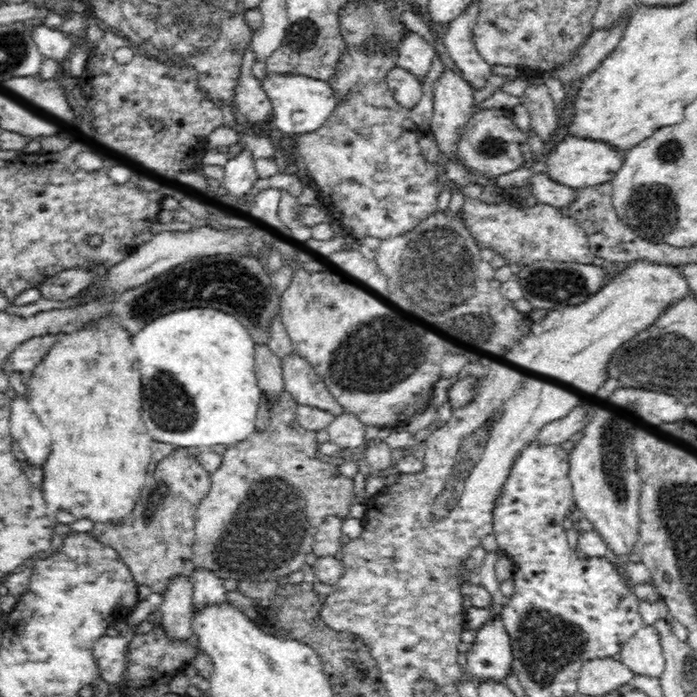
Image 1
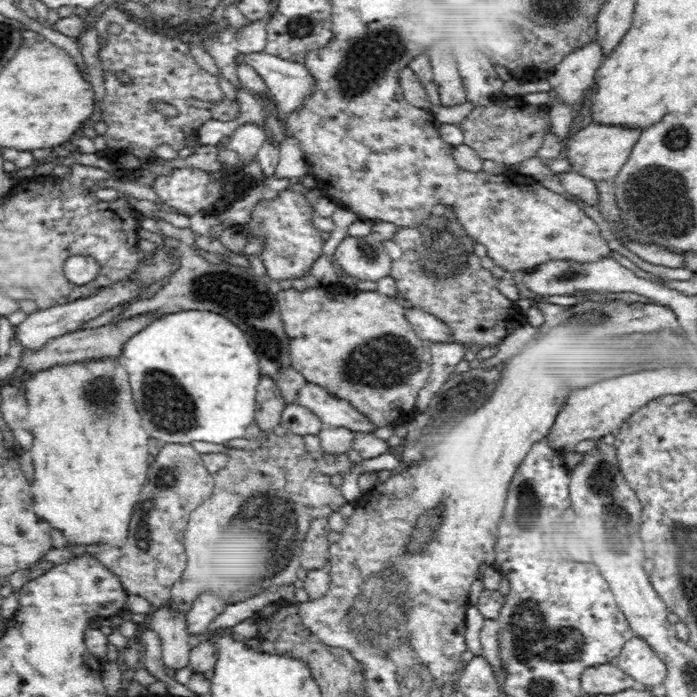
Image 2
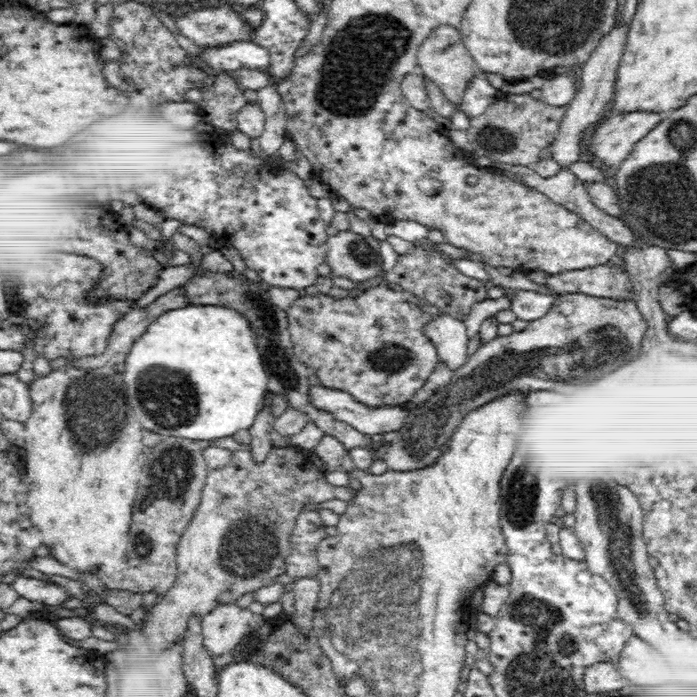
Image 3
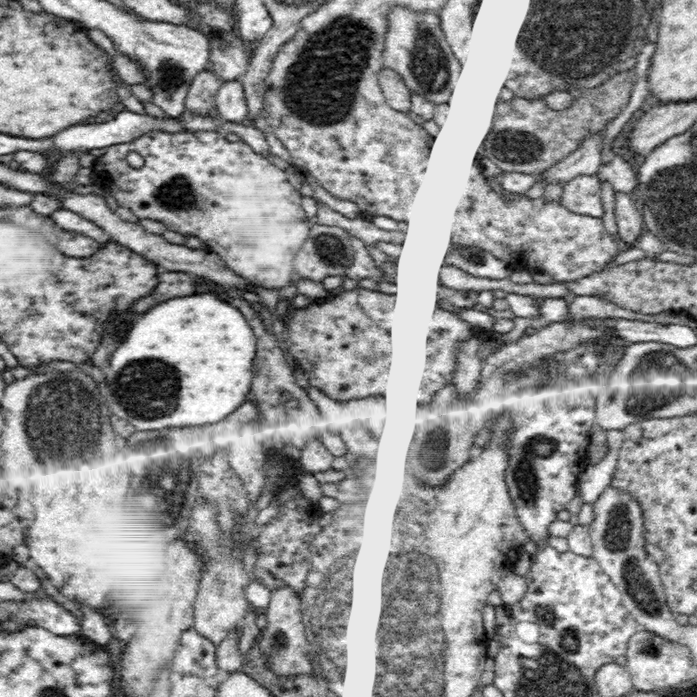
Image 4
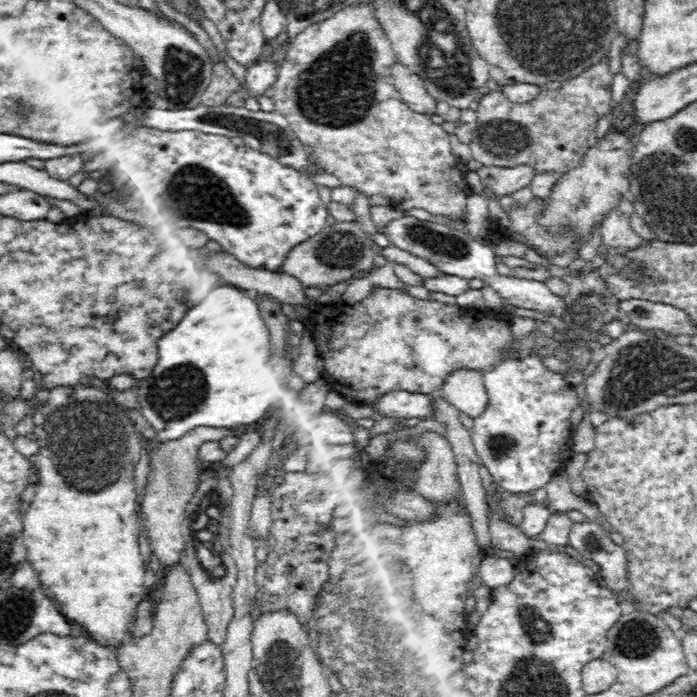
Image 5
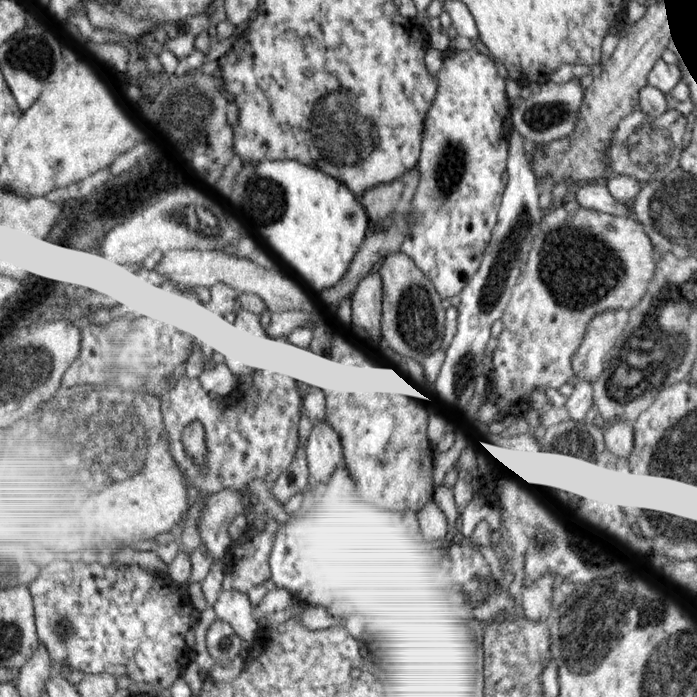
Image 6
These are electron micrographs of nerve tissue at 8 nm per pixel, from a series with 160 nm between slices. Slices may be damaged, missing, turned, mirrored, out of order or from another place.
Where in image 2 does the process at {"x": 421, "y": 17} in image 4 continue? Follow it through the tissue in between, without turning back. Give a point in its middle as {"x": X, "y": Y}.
{"x": 443, "y": 62}

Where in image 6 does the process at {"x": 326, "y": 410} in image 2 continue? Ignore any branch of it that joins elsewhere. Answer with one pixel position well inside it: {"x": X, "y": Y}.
{"x": 322, "y": 449}

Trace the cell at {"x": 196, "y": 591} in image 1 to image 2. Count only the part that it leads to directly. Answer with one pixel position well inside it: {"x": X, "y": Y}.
{"x": 207, "y": 607}

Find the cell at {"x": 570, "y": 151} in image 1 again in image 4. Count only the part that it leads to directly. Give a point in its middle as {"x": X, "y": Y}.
{"x": 661, "y": 122}

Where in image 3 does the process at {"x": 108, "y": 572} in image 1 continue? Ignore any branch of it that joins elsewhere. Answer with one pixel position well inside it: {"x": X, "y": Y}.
{"x": 32, "y": 696}

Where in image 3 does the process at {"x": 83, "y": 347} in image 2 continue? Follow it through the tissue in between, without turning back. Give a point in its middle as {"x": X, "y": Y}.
{"x": 131, "y": 327}

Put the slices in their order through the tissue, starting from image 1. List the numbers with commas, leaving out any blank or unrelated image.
1, 2, 3, 4, 5, 6

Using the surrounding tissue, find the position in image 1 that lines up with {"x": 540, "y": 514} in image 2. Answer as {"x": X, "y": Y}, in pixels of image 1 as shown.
{"x": 545, "y": 504}

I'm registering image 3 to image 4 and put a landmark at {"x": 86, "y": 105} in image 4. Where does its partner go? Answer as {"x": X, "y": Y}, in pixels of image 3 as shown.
{"x": 103, "y": 107}

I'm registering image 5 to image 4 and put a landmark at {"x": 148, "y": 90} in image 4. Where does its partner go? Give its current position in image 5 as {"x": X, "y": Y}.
{"x": 164, "y": 87}

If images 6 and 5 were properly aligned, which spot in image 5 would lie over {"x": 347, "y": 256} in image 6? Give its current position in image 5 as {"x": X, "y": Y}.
{"x": 253, "y": 308}

